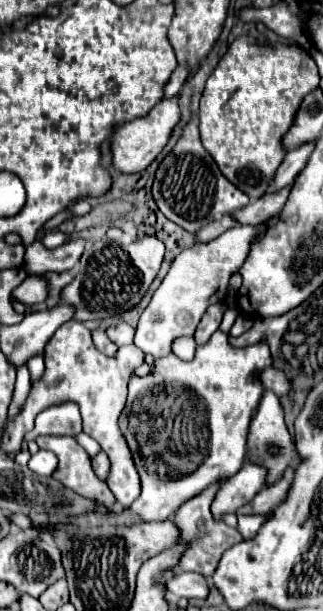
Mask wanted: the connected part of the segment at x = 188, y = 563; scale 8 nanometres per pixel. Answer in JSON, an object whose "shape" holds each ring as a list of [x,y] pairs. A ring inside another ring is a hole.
{"shape":[[[219,485],[209,487],[207,491],[195,495],[187,503],[183,503],[179,507],[179,511],[175,513],[175,517],[173,517],[173,523],[179,529],[179,541],[185,543],[185,551],[179,557],[177,571],[193,571],[193,573],[199,573],[199,575],[203,575],[203,577],[209,579],[213,575],[213,571],[215,571],[221,555],[227,549],[231,549],[233,545],[237,545],[239,541],[243,541],[243,537],[239,535],[237,529],[227,527],[223,521],[215,521],[215,517],[211,515],[211,503],[215,499],[217,489],[219,489]]]}

